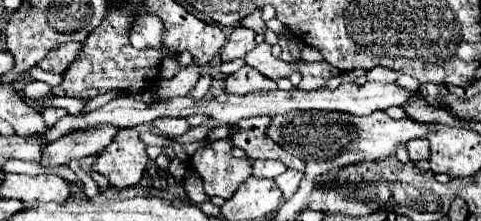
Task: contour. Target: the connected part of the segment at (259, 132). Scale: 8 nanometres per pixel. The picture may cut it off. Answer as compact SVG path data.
M251 117L251 119L241 119L237 123L229 123L233 145L247 151L251 159L277 159L283 161L289 169L303 171L305 163L301 163L301 159L283 151L265 135L267 125L269 117Z

